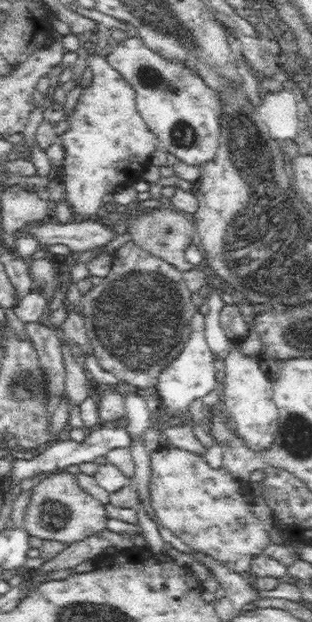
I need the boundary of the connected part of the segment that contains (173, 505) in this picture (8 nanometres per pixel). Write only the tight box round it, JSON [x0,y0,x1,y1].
[149,446,271,574]

